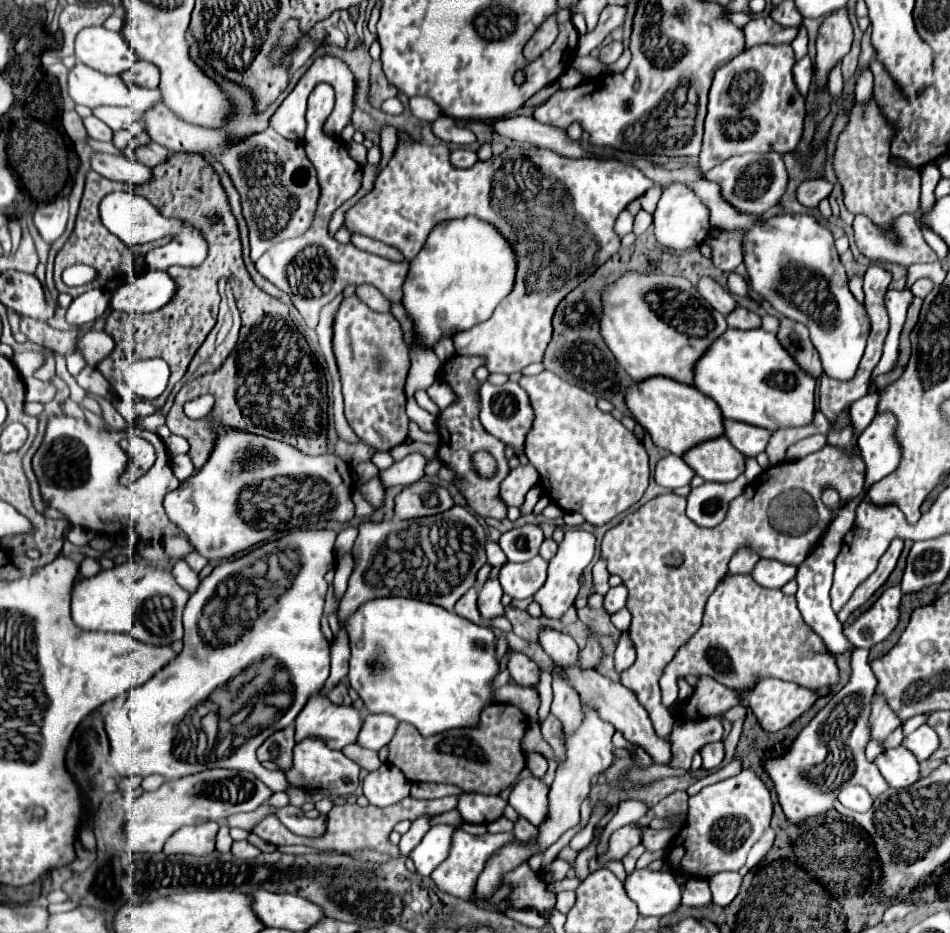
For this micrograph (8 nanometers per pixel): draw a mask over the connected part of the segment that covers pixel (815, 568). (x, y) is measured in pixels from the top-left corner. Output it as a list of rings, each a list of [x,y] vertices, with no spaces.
[[[863,497],[855,499],[851,505],[847,505],[839,517],[829,525],[825,537],[817,543],[817,547],[813,549],[813,553],[799,565],[799,571],[797,571],[797,605],[799,605],[799,611],[805,619],[807,625],[811,625],[811,629],[821,635],[821,639],[825,641],[827,649],[833,651],[835,655],[841,655],[841,653],[847,653],[847,651],[855,651],[855,645],[851,645],[843,635],[841,635],[841,623],[837,619],[837,615],[833,613],[831,609],[831,599],[829,599],[829,591],[831,591],[831,577],[833,577],[833,561],[841,549],[841,541],[843,541],[843,535],[851,529],[853,525],[853,519],[855,519],[855,505],[861,501]]]

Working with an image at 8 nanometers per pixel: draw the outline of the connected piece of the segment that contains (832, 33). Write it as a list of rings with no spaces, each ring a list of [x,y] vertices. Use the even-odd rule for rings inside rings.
[[[839,9],[825,17],[817,35],[815,57],[815,91],[821,93],[829,83],[831,69],[849,53],[853,41],[853,27],[847,17],[847,9]]]

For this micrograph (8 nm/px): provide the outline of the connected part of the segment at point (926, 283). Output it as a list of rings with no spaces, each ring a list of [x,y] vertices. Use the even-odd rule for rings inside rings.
[[[919,279],[915,285],[913,285],[913,295],[915,297],[921,297],[921,299],[925,299],[929,293],[931,293],[931,289],[933,289],[933,281],[931,279]]]

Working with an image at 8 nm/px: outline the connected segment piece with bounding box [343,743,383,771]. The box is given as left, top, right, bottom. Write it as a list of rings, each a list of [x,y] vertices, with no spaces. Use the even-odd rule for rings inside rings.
[[[357,743],[355,745],[347,745],[343,749],[343,753],[353,759],[361,769],[367,769],[367,771],[375,771],[383,765],[383,761],[379,759],[379,753],[377,751],[371,751],[371,749],[365,749],[365,747],[359,747]]]

